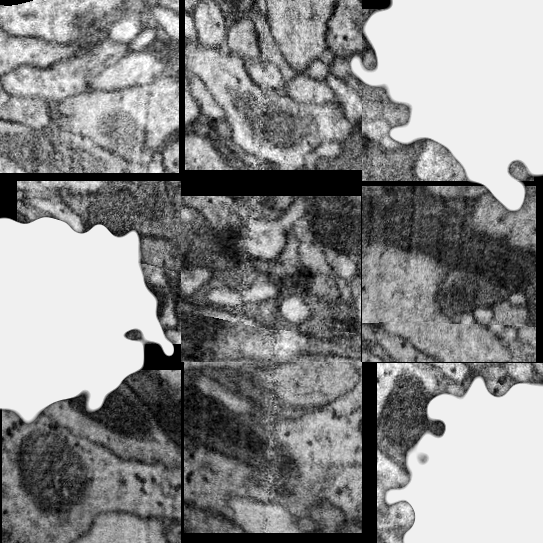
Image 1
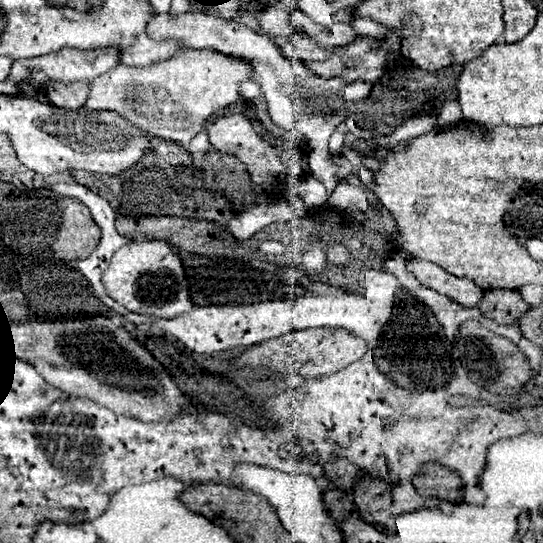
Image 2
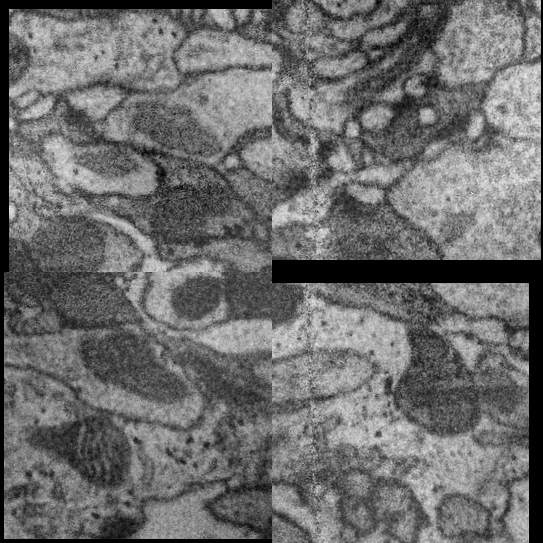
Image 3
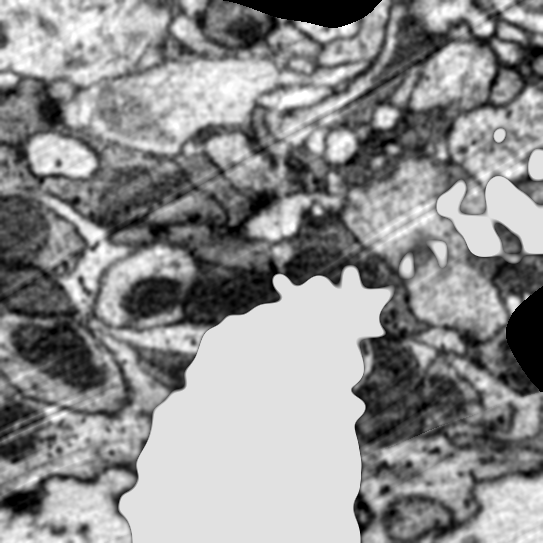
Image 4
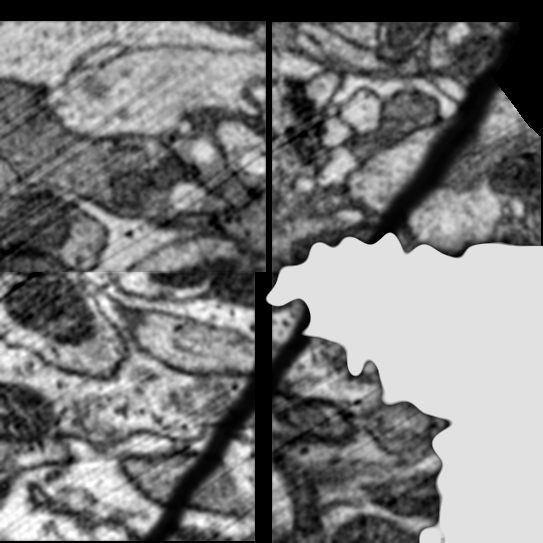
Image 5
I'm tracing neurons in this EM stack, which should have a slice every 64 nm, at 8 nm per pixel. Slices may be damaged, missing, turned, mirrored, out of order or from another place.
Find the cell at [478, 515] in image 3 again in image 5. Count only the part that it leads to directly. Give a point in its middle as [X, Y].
[400, 429]

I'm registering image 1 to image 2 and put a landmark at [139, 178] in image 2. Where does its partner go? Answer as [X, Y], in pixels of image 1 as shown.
[113, 192]

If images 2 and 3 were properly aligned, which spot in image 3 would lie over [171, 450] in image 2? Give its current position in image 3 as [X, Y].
[211, 461]

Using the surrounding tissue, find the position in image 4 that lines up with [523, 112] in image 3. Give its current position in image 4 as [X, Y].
[484, 158]

